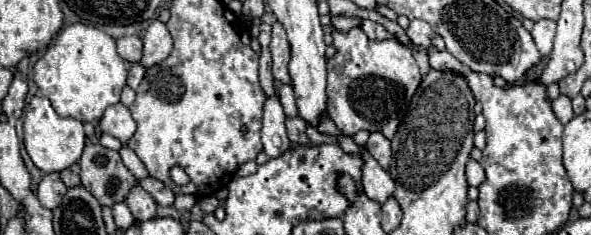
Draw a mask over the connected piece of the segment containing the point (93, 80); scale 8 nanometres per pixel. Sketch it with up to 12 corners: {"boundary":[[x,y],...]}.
{"boundary":[[61,28],[33,66],[55,112],[97,122],[127,78],[115,40]]}

